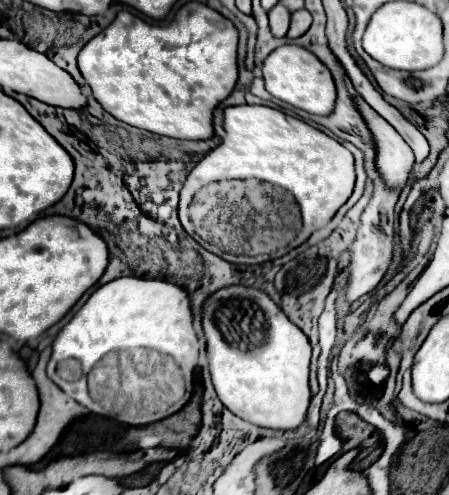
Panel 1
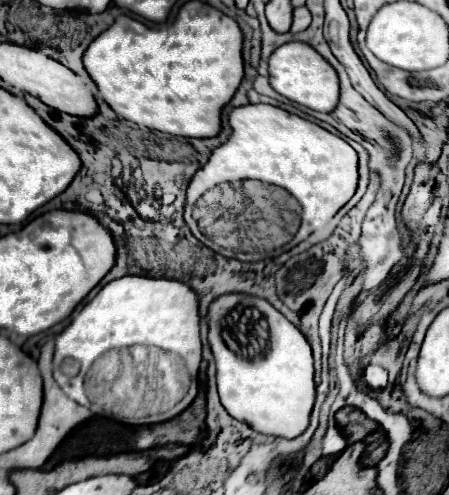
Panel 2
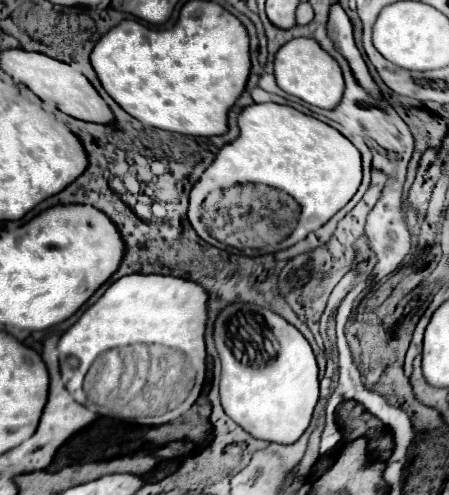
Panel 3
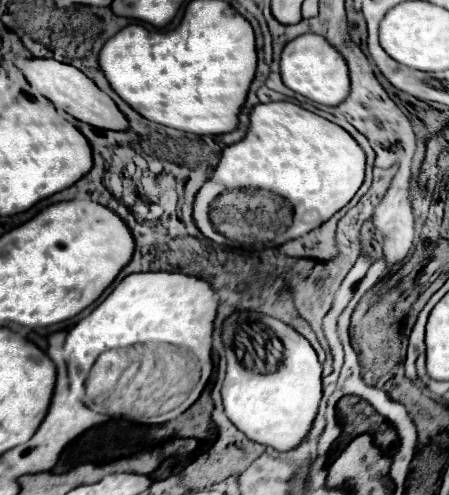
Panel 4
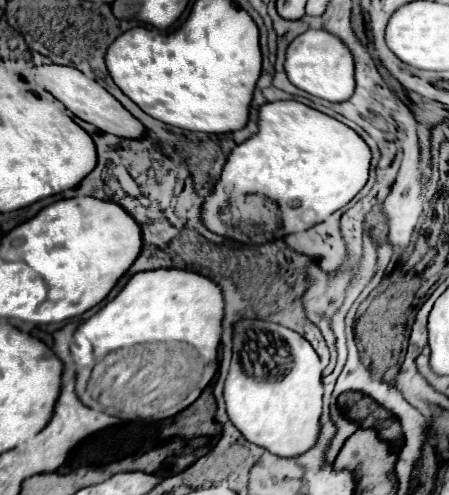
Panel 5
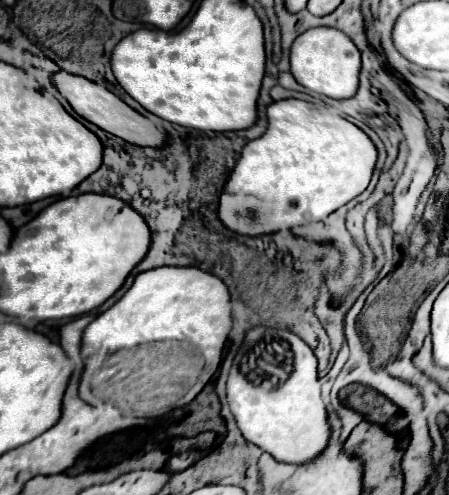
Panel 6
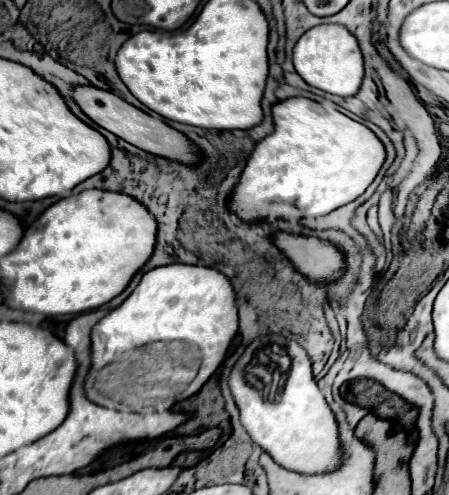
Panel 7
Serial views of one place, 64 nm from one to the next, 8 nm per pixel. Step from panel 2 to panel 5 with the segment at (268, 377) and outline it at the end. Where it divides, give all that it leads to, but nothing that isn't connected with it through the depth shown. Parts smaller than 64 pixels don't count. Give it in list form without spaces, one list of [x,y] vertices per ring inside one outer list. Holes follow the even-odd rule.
[[[266,320],[234,324],[234,354],[224,384],[230,422],[252,444],[276,456],[298,456],[316,444],[322,412],[322,364],[306,338]]]

